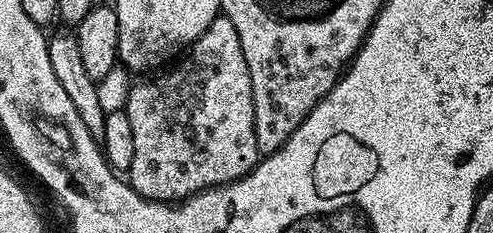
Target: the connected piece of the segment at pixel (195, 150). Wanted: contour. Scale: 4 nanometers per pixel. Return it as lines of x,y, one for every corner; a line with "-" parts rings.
218,16
205,29
203,36
193,41
192,46
188,47
187,53
181,60
182,62
174,70
166,69
161,72
166,72
166,74
158,73
153,76
158,76
158,78
153,78
150,82
141,82
138,86
136,83
129,91
129,99
124,108
127,120
131,120
131,136
135,136
135,156
131,156
131,168
127,172
127,181
135,188
135,192
156,202
190,198
192,194
201,194
213,186
225,186
229,182
238,182
240,178
251,173
259,161
255,144
255,108
251,96
251,72
247,72
247,60
243,60
243,44
239,44
239,32
235,32
235,24
231,24
231,20
227,17

